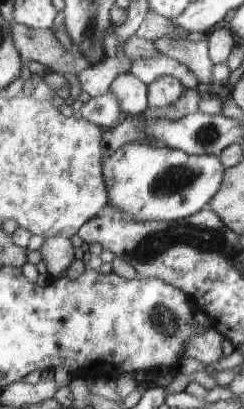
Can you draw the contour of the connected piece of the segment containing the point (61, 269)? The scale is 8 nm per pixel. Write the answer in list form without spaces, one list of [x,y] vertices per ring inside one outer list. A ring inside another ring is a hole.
[[[53,236],[45,239],[41,253],[52,279],[61,279],[80,256],[78,245],[71,238]]]

